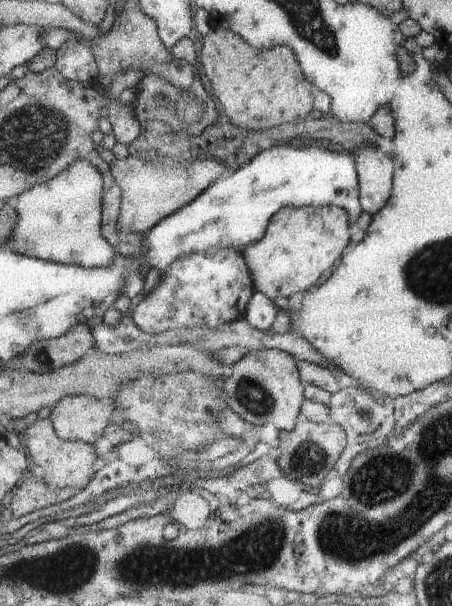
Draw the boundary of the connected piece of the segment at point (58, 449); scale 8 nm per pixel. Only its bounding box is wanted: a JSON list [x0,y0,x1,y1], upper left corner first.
[24,418,99,492]

